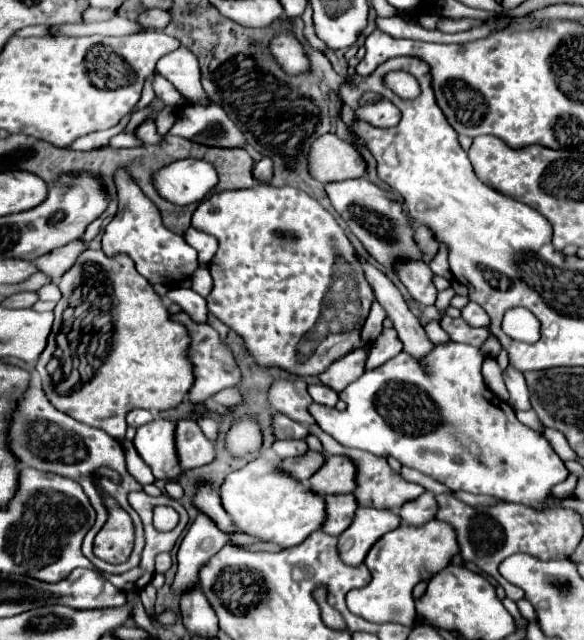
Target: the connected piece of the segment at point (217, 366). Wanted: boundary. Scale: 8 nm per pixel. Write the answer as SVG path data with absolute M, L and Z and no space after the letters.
M175 313L171 315L173 321L183 323L191 335L191 343L187 349L187 357L193 363L193 375L195 375L195 383L189 391L189 399L193 403L205 403L213 393L225 389L225 387L235 387L239 383L239 367L231 355L231 351L223 345L223 341L219 339L217 331L211 325L201 325L191 321L191 317L187 313Z

